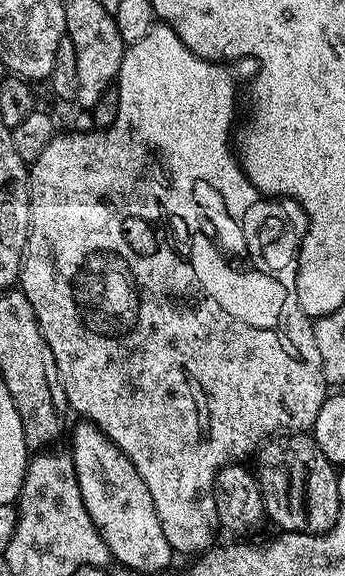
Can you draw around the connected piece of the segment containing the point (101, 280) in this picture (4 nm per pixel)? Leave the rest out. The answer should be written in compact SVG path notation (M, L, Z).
M156 24L151 27L151 30L141 39L137 40L137 44L126 47L123 51L123 59L121 60L121 68L117 79L117 89L119 91L119 111L117 112L117 120L107 130L92 129L91 134L63 134L56 133L51 139L49 148L45 148L45 152L41 152L41 156L29 166L29 193L31 195L31 207L29 208L29 216L31 223L29 224L29 232L27 233L27 249L23 252L23 269L19 271L18 285L21 287L23 294L29 300L29 304L33 304L33 312L37 324L41 328L41 332L45 336L45 344L49 344L49 352L53 352L53 360L57 360L57 372L61 376L61 384L63 391L67 397L68 407L72 411L79 413L78 417L83 420L90 420L95 423L99 429L107 433L109 440L113 440L113 444L117 444L117 448L121 448L121 452L125 452L125 456L129 456L131 463L137 468L137 472L145 480L145 488L149 488L149 496L153 496L153 508L157 512L157 516L161 520L161 532L165 532L165 540L169 540L172 551L176 555L191 554L190 556L198 556L208 549L216 541L215 530L220 529L219 517L217 516L217 508L215 507L215 478L219 475L219 469L222 466L230 466L243 460L246 454L254 455L259 447L264 442L268 441L272 436L278 435L280 432L307 432L314 427L317 420L317 412L321 412L321 404L328 396L329 387L323 369L321 368L321 352L317 348L317 340L315 339L315 327L312 319L305 316L305 312L301 312L301 304L297 300L297 286L287 286L287 290L291 290L287 294L285 304L251 304L255 300L249 300L245 296L243 290L233 290L231 286L231 294L227 294L227 288L217 288L213 280L219 280L217 268L217 256L215 256L215 244L209 244L209 228L213 228L217 224L217 216L221 210L221 198L219 198L219 190L217 186L227 186L225 180L231 176L237 176L237 172L241 172L243 167L239 159L233 160L231 155L227 153L226 135L227 121L231 117L231 96L237 87L232 83L234 73L226 70L228 67L223 64L206 62L203 58L198 58L186 44L177 36L177 32L172 26L166 24Z

